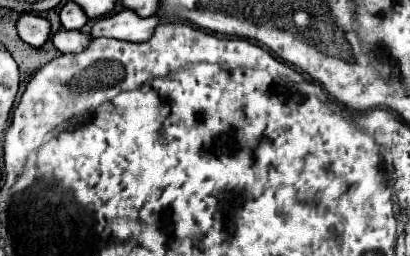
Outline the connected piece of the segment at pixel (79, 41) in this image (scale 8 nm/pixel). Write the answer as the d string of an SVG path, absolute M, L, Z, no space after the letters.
M61 29L53 35L53 43L61 53L81 53L91 43L91 37L81 31L67 31Z

